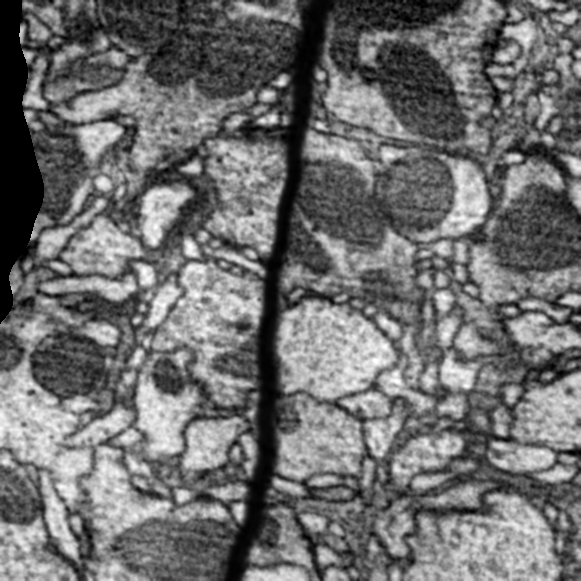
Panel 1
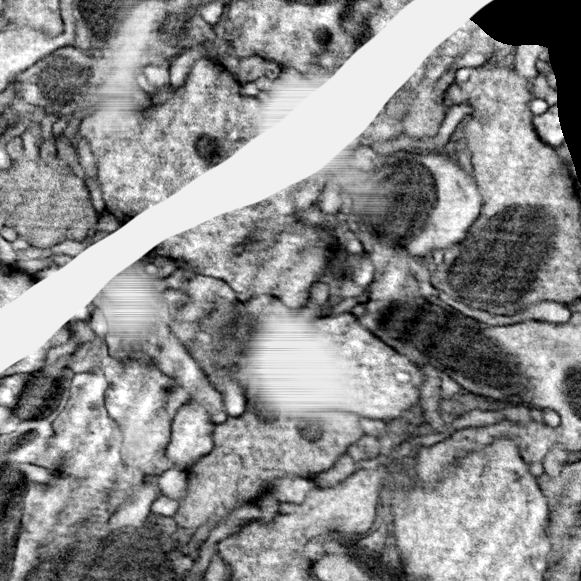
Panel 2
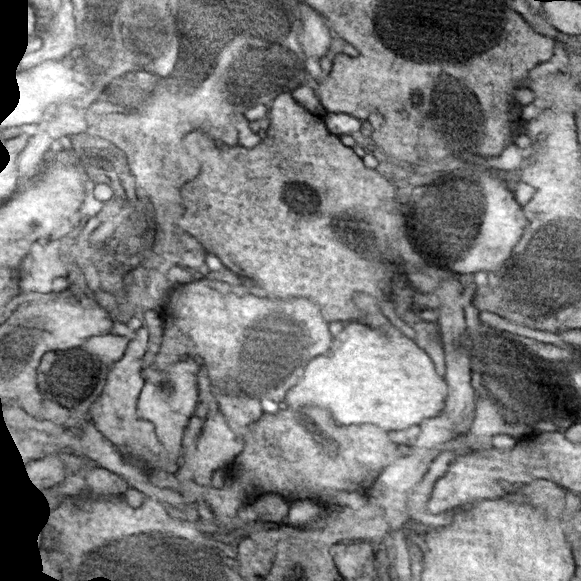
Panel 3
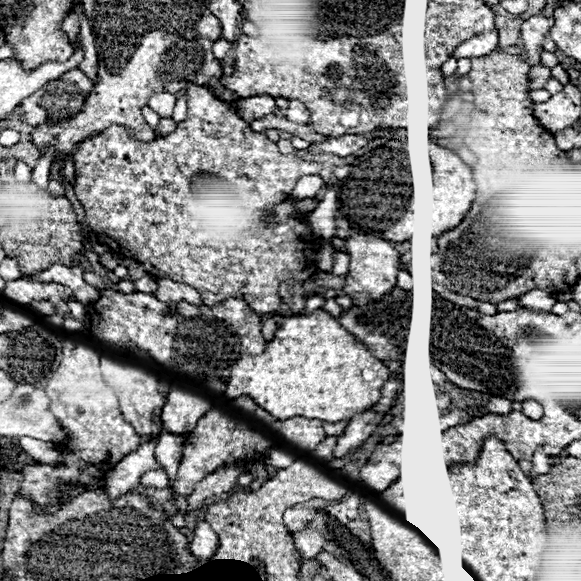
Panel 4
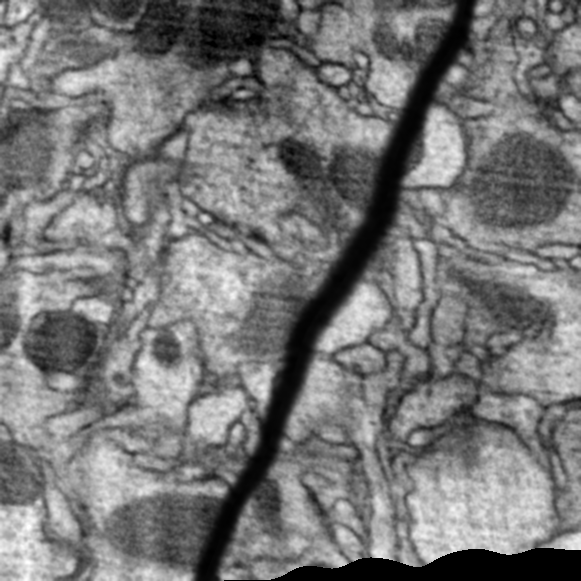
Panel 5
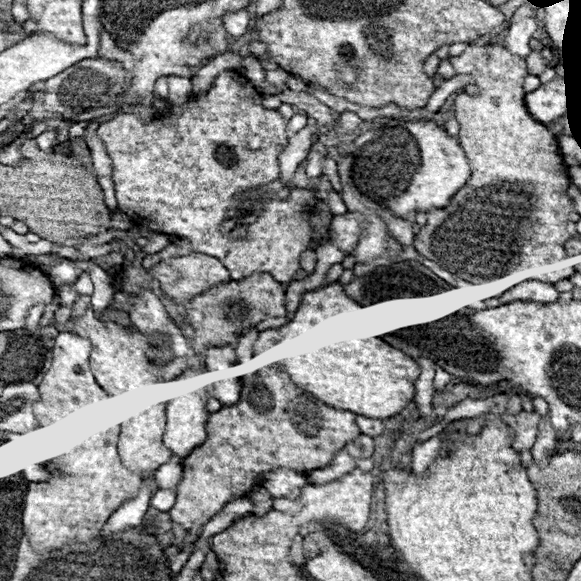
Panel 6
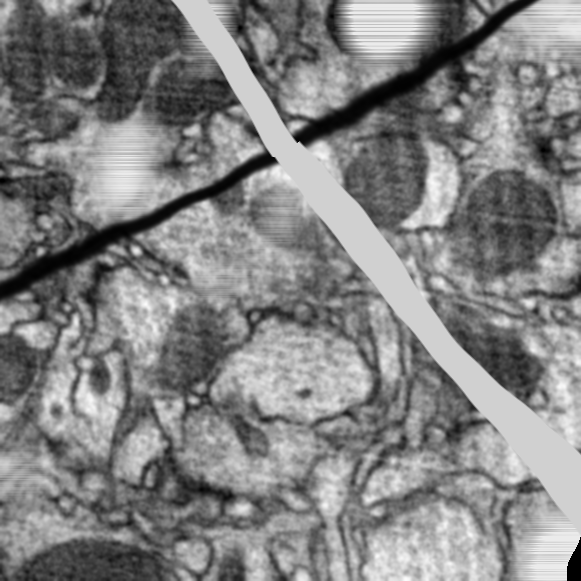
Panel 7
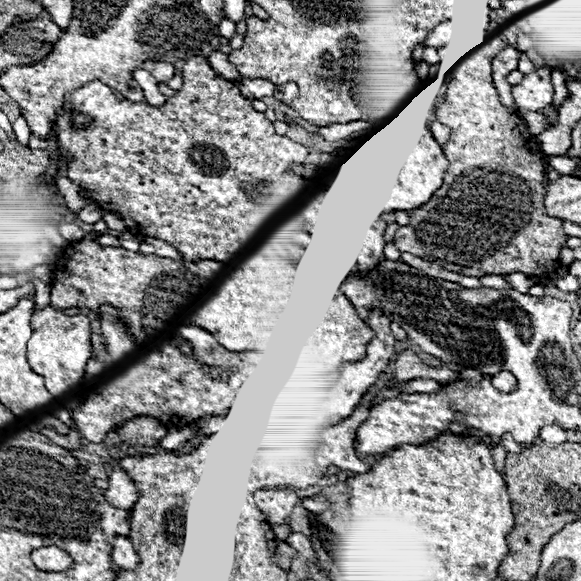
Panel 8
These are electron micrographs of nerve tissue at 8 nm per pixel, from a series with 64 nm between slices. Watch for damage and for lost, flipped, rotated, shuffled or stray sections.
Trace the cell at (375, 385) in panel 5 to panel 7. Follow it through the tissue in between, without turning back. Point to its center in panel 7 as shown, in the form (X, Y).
(395, 413)

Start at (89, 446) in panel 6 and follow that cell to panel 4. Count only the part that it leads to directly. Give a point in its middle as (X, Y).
(97, 441)

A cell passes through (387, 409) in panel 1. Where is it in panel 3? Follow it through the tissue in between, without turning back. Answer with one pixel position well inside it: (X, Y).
(402, 437)

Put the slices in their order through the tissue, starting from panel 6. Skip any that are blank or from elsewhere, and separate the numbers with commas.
6, 2, 4, 8, 3, 7, 5, 1

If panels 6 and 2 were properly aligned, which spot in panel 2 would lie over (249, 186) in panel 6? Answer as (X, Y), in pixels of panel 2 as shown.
(260, 217)

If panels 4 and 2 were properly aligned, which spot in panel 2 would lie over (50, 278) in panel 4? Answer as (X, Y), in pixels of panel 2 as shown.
(61, 251)

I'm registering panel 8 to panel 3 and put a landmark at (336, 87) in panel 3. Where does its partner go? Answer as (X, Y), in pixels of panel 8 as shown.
(251, 53)

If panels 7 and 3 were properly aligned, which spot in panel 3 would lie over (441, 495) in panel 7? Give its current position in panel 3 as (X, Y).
(510, 502)

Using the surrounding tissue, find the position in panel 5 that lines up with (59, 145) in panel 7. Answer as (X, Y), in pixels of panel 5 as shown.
(97, 74)

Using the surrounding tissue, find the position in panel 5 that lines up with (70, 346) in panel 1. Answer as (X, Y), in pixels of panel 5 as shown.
(59, 325)

